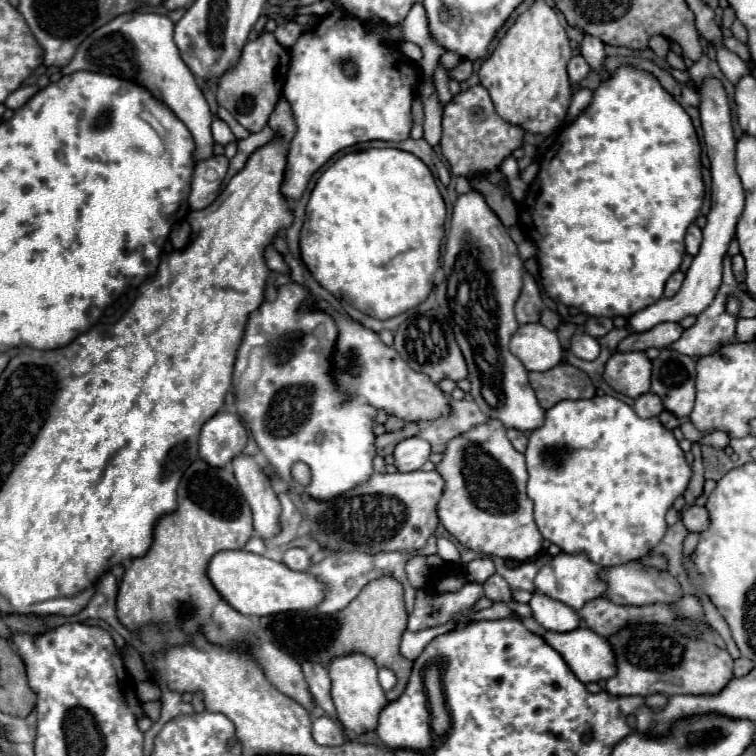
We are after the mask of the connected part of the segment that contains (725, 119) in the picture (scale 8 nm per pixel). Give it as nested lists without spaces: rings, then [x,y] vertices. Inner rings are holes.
[[[707,78],[703,82],[703,86],[699,88],[699,92],[701,92],[701,128],[703,128],[703,138],[705,138],[707,156],[711,162],[711,176],[713,176],[711,210],[707,214],[707,224],[703,228],[703,244],[701,244],[699,254],[693,258],[691,270],[687,270],[683,286],[679,288],[679,292],[673,298],[661,298],[659,302],[651,304],[649,308],[639,310],[637,314],[627,318],[627,324],[637,334],[647,332],[661,322],[681,322],[687,316],[697,316],[713,302],[717,288],[721,284],[721,264],[727,254],[729,242],[735,236],[735,226],[743,212],[745,192],[743,192],[741,180],[735,172],[735,134],[733,134],[731,108],[729,108],[725,88],[717,78]]]

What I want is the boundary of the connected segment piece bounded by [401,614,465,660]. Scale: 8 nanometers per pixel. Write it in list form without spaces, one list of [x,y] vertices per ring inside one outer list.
[[[461,614],[461,616],[457,616],[457,618],[453,618],[451,622],[447,622],[447,624],[443,624],[443,626],[435,626],[435,628],[427,628],[427,630],[419,630],[419,632],[405,632],[403,634],[403,638],[401,638],[401,654],[407,658],[407,660],[415,660],[421,652],[423,652],[423,648],[437,636],[437,634],[445,634],[445,632],[449,632],[449,630],[453,630],[453,624],[459,620],[459,618],[463,618],[465,614]]]

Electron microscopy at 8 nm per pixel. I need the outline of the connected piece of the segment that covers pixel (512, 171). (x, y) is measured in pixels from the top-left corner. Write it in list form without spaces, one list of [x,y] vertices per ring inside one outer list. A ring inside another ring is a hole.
[[[507,156],[503,162],[501,162],[501,166],[499,166],[499,170],[507,176],[507,178],[517,178],[519,176],[519,168],[517,168],[517,160],[513,158],[513,156]]]

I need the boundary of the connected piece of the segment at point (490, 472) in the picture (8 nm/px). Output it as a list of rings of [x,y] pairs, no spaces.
[[[489,420],[487,424],[475,426],[473,430],[453,438],[447,444],[445,458],[437,466],[437,472],[445,480],[445,492],[439,500],[437,514],[443,522],[443,526],[469,550],[481,552],[481,554],[495,554],[501,558],[513,558],[513,560],[533,560],[535,554],[543,548],[543,536],[533,520],[533,502],[525,492],[527,484],[527,468],[525,468],[525,456],[519,454],[507,434],[505,426],[499,420]]]

